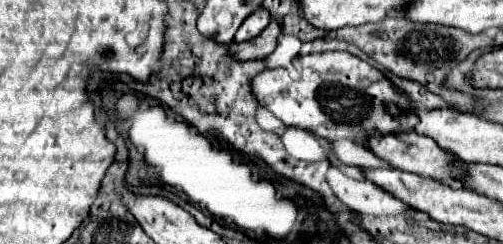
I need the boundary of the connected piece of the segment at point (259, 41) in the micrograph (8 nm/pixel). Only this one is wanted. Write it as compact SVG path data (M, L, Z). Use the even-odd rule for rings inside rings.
M271 20L269 26L255 38L247 42L233 42L231 44L231 56L237 60L257 60L257 58L267 58L275 48L277 48L277 38L281 36L281 24L277 20Z

